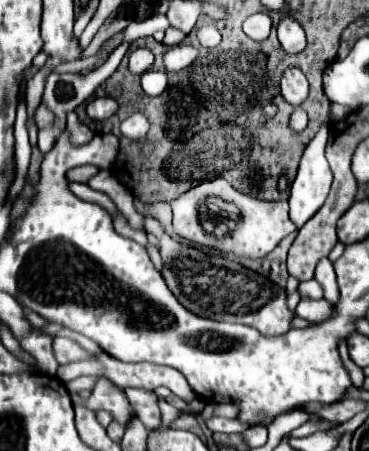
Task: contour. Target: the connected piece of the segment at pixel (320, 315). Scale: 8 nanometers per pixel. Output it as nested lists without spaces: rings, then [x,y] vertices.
[[[303,298],[299,306],[295,308],[295,314],[309,320],[310,323],[320,323],[328,320],[332,316],[333,306],[327,300],[311,300]]]

